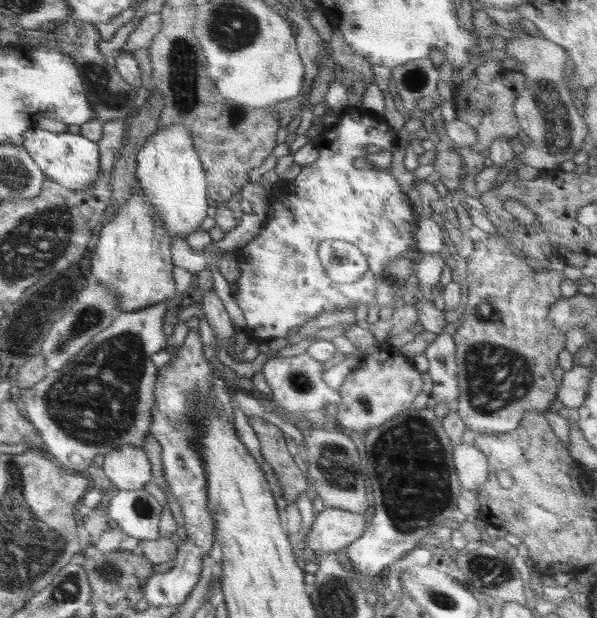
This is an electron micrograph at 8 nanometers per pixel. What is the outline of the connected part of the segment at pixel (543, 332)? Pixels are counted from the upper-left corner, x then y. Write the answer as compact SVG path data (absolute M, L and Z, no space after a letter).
M493 238L473 241L474 250L467 257L468 300L462 324L453 340L456 344L458 402L456 412L468 430L477 434L508 433L515 430L522 416L530 410L544 412L556 402L557 387L553 370L559 366L558 354L565 349L565 336L551 322L551 307L562 298L561 285L567 282L562 271L528 270L508 247L498 246Z

